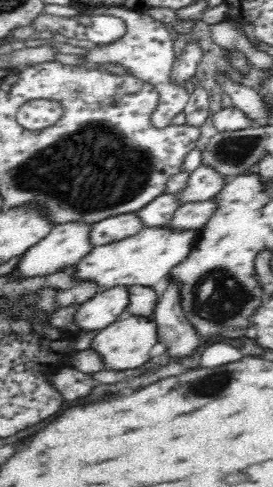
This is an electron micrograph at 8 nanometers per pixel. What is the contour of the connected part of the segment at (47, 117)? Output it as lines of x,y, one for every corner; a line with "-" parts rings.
33,100
24,103
16,118
27,130
40,130
53,125
60,118
61,106
55,101

